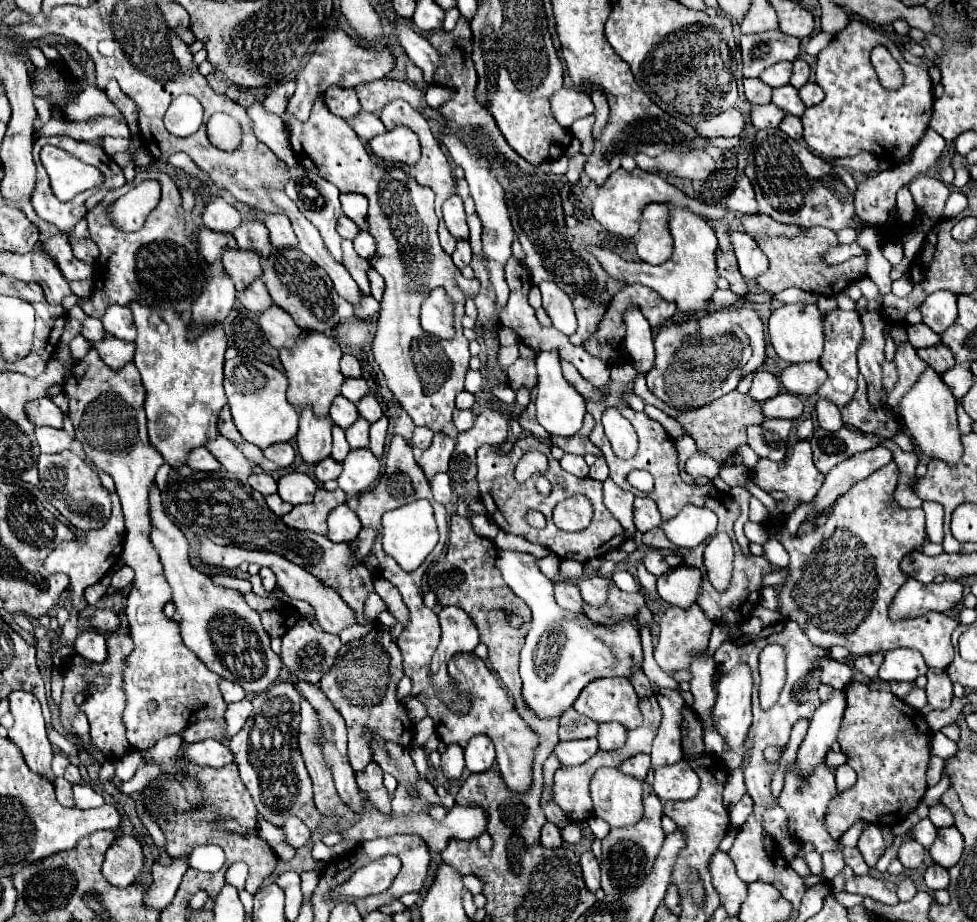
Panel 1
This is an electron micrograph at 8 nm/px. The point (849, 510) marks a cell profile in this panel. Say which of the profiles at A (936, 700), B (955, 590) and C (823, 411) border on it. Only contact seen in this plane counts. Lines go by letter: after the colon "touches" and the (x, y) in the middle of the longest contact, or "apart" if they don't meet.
A: touches (936, 668)
B: touches (909, 617)
C: apart

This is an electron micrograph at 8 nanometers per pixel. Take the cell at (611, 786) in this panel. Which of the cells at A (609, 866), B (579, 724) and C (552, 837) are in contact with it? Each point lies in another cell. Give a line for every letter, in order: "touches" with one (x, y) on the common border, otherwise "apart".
A: touches (637, 821)
B: apart
C: apart

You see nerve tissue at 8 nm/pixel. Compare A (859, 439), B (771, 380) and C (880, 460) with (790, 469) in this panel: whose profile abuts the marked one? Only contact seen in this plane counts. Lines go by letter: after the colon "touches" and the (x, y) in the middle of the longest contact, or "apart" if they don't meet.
A: touches (812, 458)
B: apart
C: touches (819, 489)

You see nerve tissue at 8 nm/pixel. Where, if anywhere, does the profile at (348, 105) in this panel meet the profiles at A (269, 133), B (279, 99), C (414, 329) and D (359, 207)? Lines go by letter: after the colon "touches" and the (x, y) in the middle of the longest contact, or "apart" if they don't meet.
A: apart
B: apart
C: touches (331, 111)
D: apart

